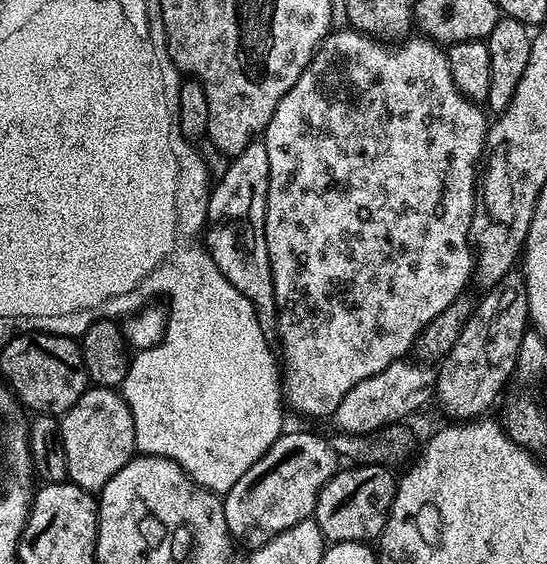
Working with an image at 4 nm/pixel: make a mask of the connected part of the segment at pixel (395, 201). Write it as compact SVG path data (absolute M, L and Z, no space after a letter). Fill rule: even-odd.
M334 30L326 35L299 81L295 81L295 85L291 85L289 92L279 101L263 132L269 166L265 236L278 310L283 399L301 415L332 416L339 401L343 401L343 397L347 397L347 393L359 385L359 381L367 381L367 377L383 373L387 365L404 360L414 348L420 331L463 294L465 282L468 284L471 279L475 256L469 238L469 226L475 210L475 184L479 179L478 172L473 172L473 166L476 163L478 166L485 149L486 112L478 104L466 99L454 85L448 54L428 37L413 38L406 38L392 48L394 51L388 51L388 46L360 31Z

